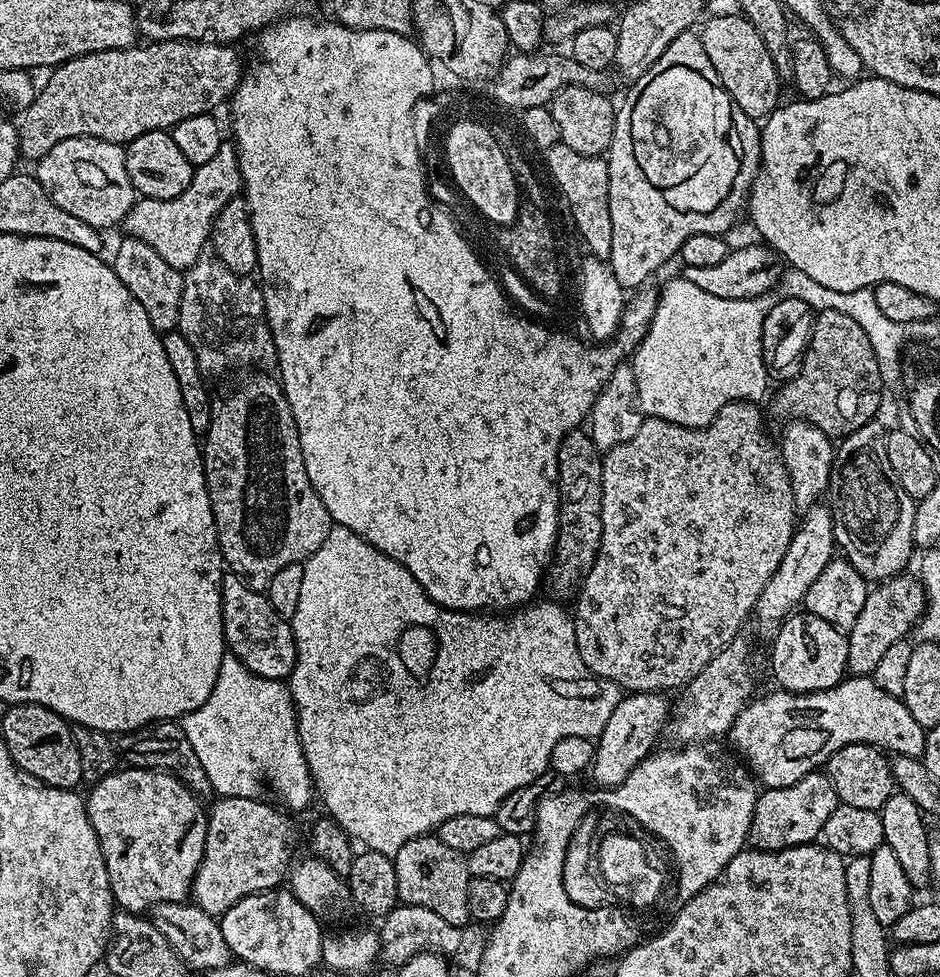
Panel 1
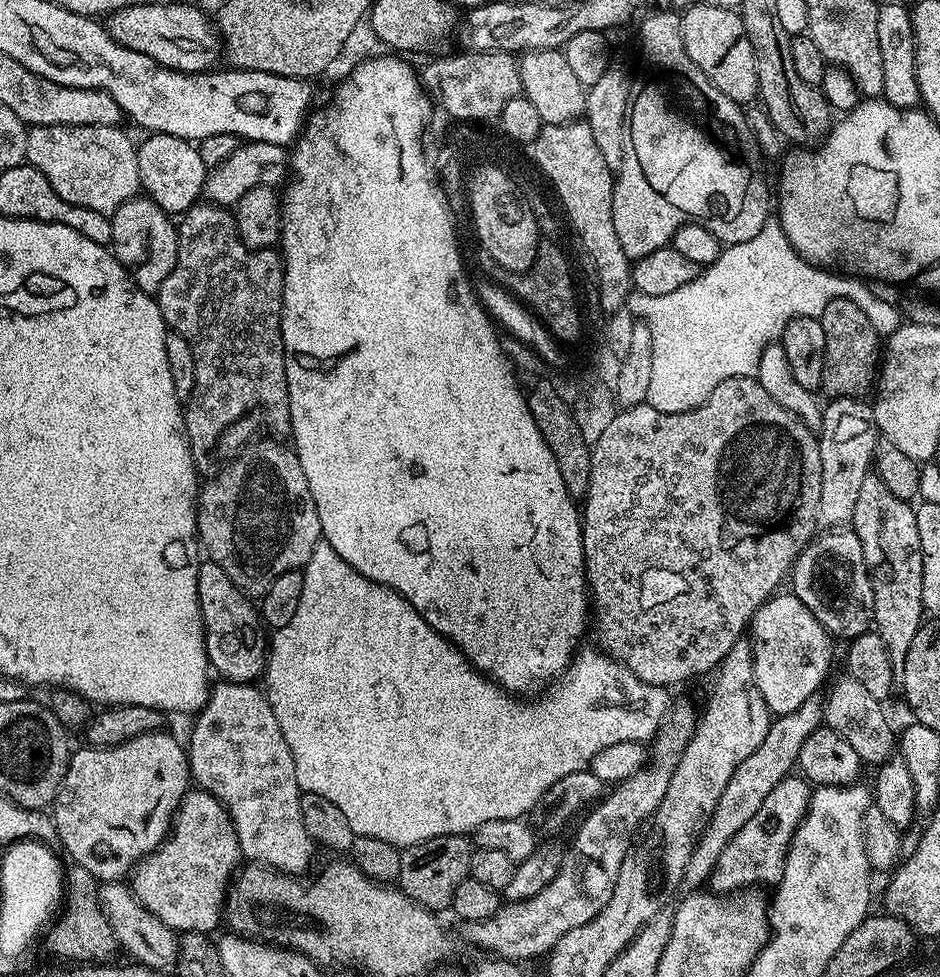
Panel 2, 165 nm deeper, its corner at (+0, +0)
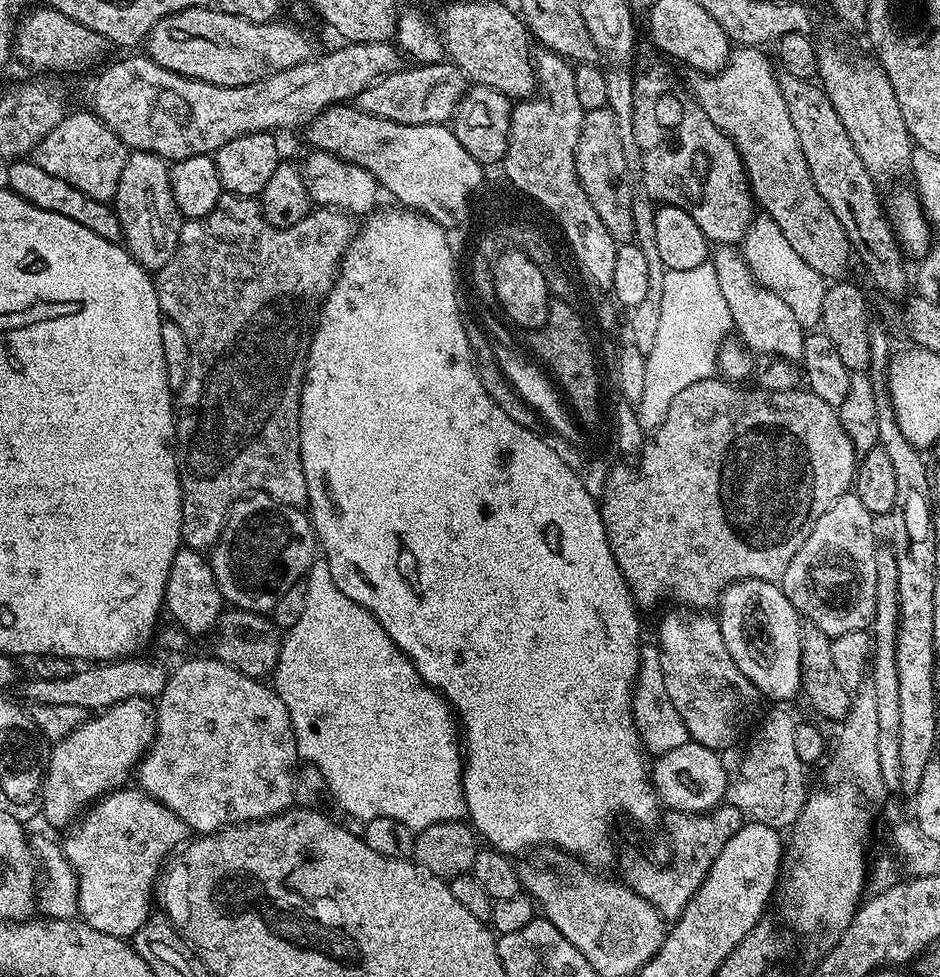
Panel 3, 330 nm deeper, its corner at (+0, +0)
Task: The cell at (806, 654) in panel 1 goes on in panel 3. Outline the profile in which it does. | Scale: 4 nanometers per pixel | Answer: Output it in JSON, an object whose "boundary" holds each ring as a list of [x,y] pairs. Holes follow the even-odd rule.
{"boundary":[[[740,580],[731,584],[720,596],[718,621],[731,657],[765,701],[786,702],[782,700],[790,700],[801,693],[802,617],[779,583]]]}

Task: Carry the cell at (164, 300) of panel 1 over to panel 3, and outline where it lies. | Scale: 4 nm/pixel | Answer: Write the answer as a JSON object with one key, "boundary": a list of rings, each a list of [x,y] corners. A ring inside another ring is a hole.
{"boundary":[[[129,151],[128,161],[122,170],[122,178],[118,178],[118,190],[114,207],[118,218],[122,222],[122,244],[128,249],[128,253],[138,261],[138,263],[149,270],[158,270],[174,258],[174,250],[178,246],[178,234],[182,217],[178,206],[174,202],[174,194],[170,186],[169,161],[163,160],[160,156],[155,156],[149,152]]]}

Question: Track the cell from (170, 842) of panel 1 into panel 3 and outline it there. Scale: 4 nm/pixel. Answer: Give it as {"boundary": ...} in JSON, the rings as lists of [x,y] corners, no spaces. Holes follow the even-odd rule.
{"boundary":[[[130,698],[113,708],[93,715],[78,730],[74,730],[66,738],[55,741],[46,756],[46,775],[42,789],[42,816],[56,828],[67,829],[72,819],[75,821],[89,806],[96,803],[102,796],[123,789],[128,779],[133,779],[138,765],[143,761],[144,753],[156,739],[156,712],[151,700]]]}

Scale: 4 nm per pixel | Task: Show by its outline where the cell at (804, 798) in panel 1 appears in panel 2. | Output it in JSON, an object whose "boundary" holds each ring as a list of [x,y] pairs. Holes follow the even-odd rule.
{"boundary":[[[789,774],[784,777],[782,782],[778,782],[774,790],[767,795],[762,806],[759,807],[758,812],[750,818],[746,826],[734,834],[733,840],[722,850],[721,857],[718,858],[711,875],[711,891],[717,894],[731,894],[741,890],[752,890],[760,886],[756,884],[769,884],[769,886],[779,884],[784,876],[784,863],[788,857],[788,847],[792,845],[794,834],[800,823],[804,821],[805,814],[808,813],[808,804],[812,801],[813,791],[813,785],[799,774]]]}

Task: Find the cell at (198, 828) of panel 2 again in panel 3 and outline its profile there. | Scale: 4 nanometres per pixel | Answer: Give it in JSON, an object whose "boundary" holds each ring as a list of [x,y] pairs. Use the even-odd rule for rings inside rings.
{"boundary":[[[117,790],[100,797],[83,813],[79,821],[80,829],[77,832],[69,831],[69,836],[62,841],[62,851],[76,872],[78,887],[74,892],[74,900],[79,915],[84,923],[94,926],[94,930],[102,930],[102,934],[121,938],[135,937],[136,931],[150,919],[148,907],[152,904],[152,887],[155,884],[157,887],[158,877],[166,861],[190,836],[188,825],[182,823],[166,806],[143,791],[128,791]]]}

